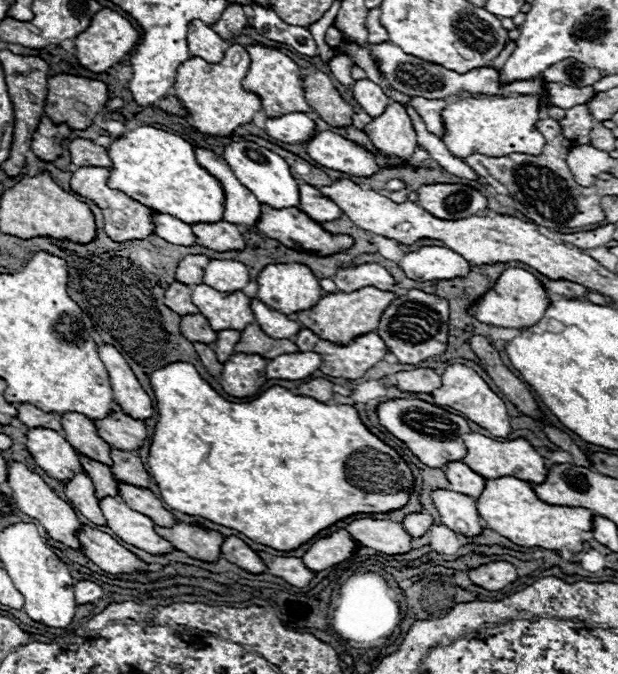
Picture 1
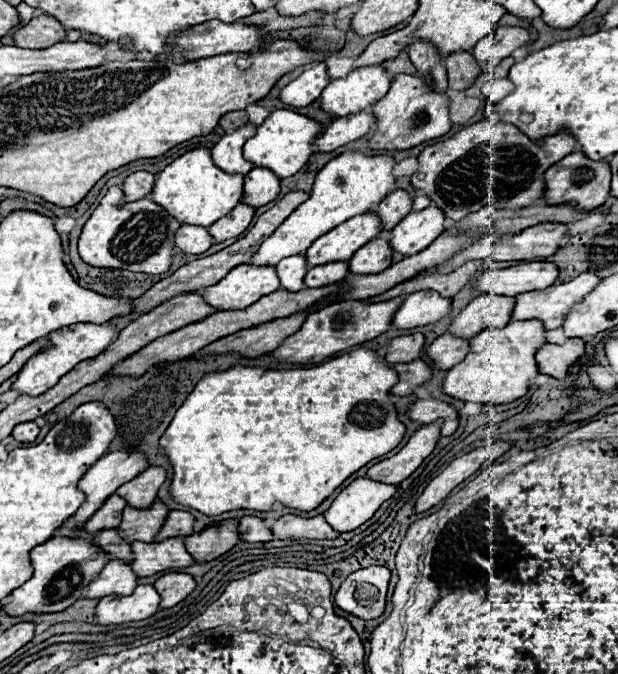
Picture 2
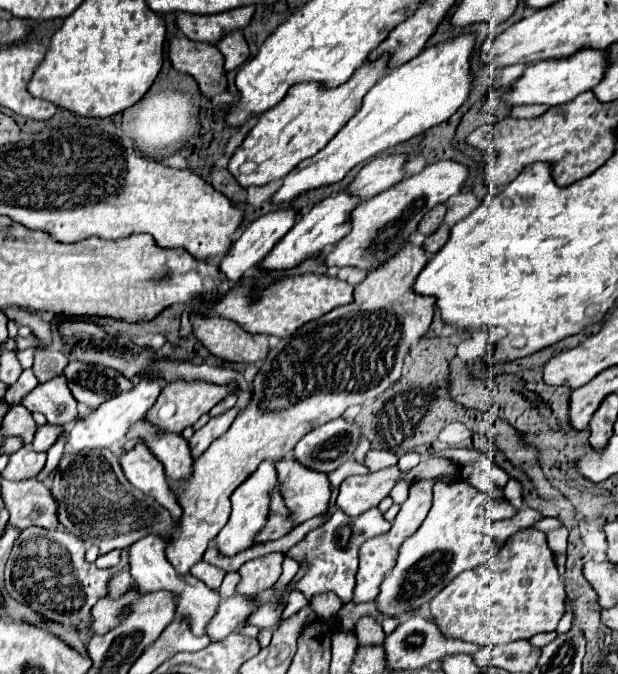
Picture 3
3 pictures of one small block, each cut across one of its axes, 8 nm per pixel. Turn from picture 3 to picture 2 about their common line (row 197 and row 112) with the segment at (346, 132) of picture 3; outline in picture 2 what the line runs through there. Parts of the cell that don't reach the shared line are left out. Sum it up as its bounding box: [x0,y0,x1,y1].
[244,108,324,178]

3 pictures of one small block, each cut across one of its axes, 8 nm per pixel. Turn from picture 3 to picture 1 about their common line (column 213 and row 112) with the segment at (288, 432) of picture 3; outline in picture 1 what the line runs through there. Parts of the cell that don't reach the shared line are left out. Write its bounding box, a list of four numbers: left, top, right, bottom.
[442,96,544,158]

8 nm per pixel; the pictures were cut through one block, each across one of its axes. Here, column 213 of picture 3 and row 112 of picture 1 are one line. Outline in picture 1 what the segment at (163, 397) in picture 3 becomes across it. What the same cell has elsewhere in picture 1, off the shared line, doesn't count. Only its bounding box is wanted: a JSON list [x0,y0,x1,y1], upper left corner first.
[364,102,418,158]

